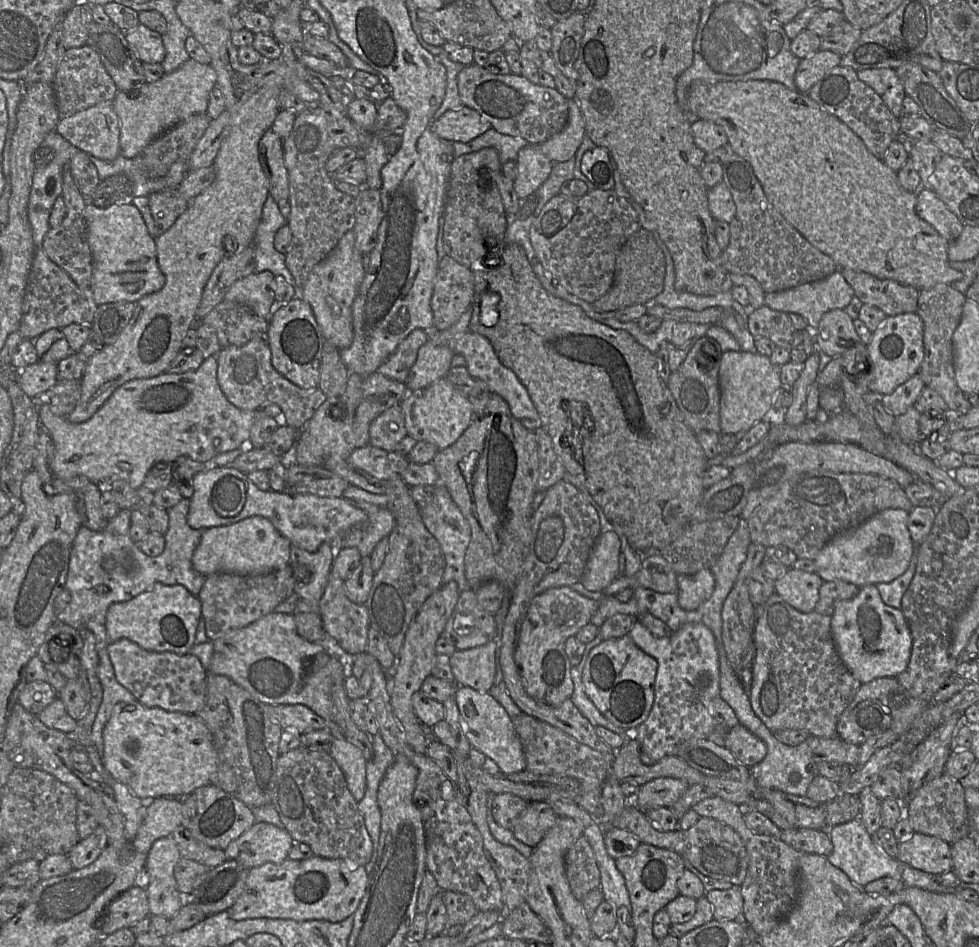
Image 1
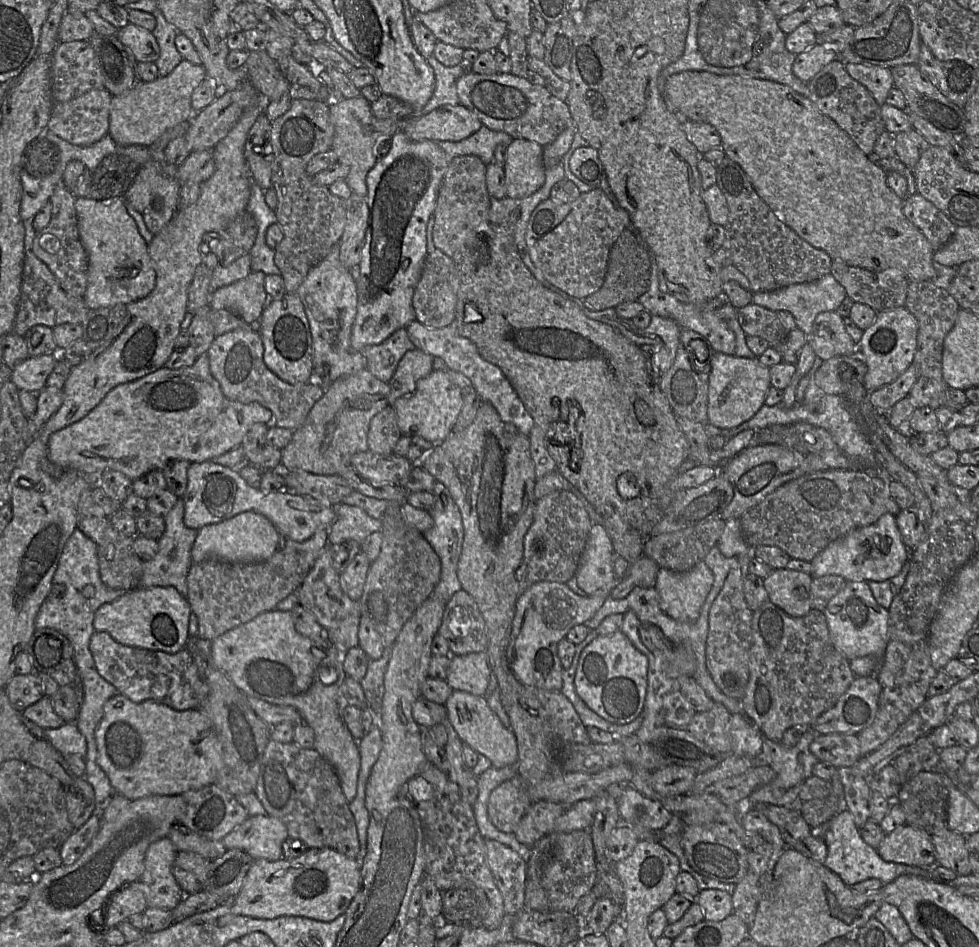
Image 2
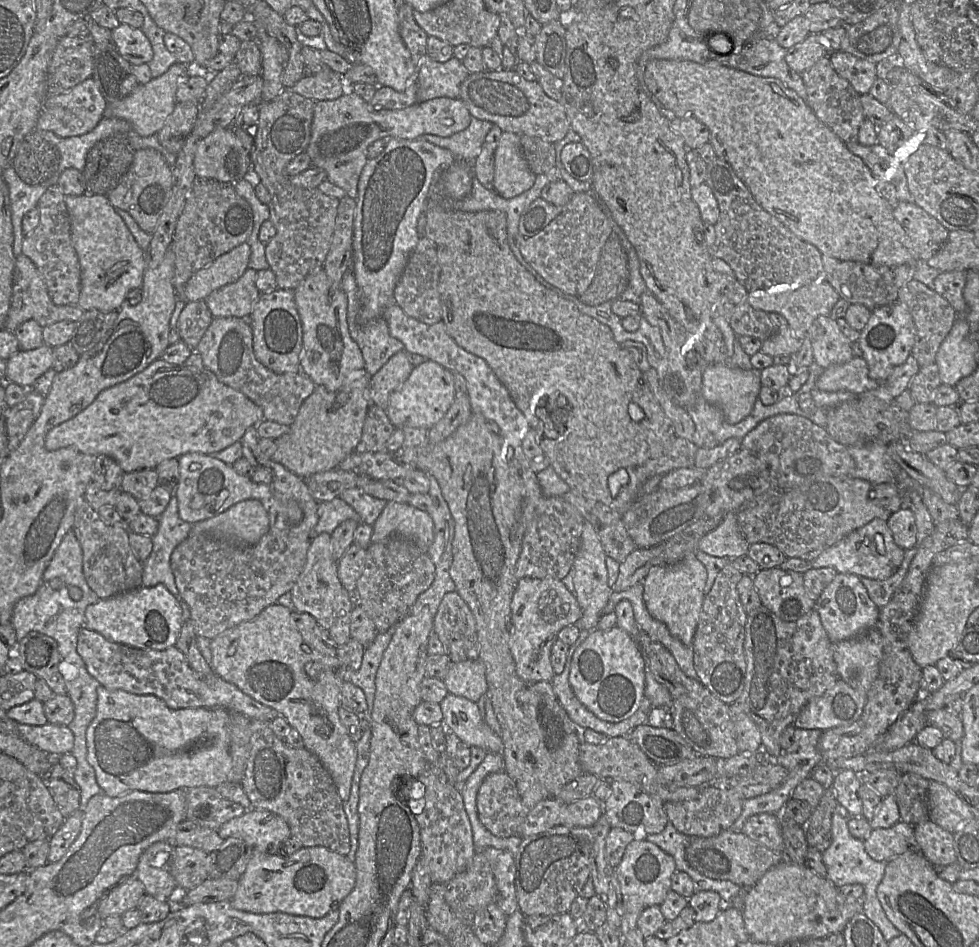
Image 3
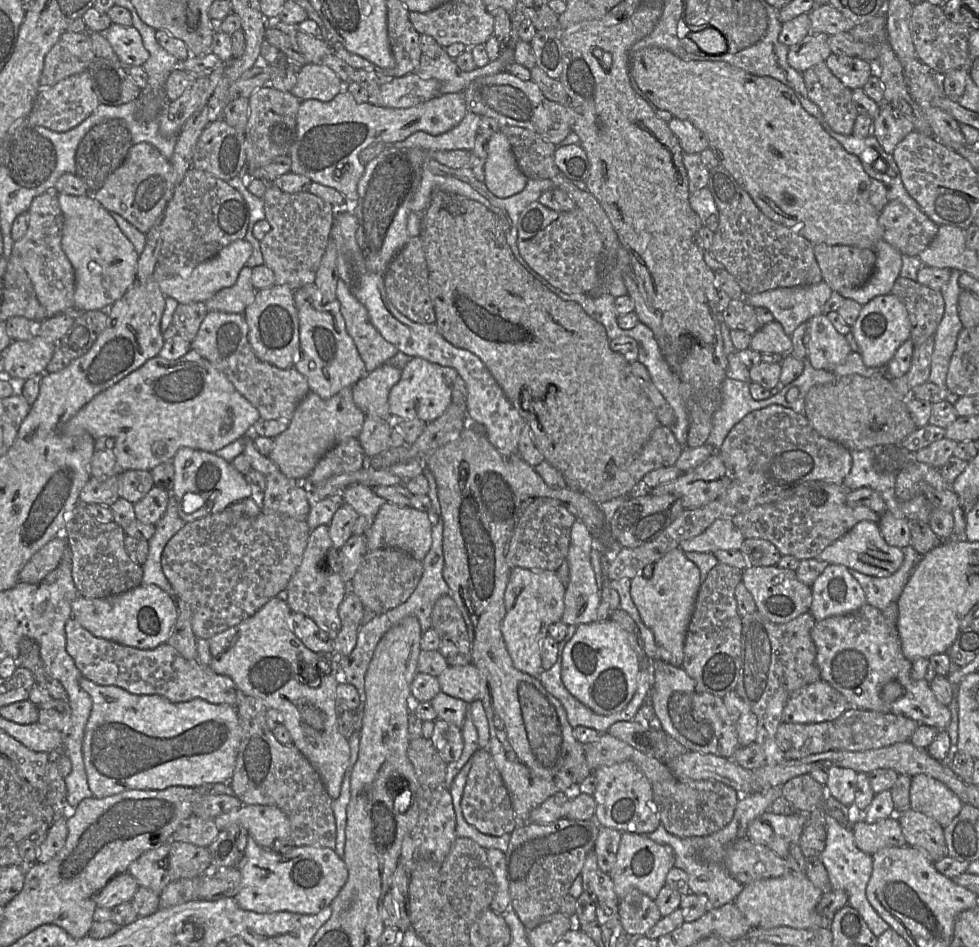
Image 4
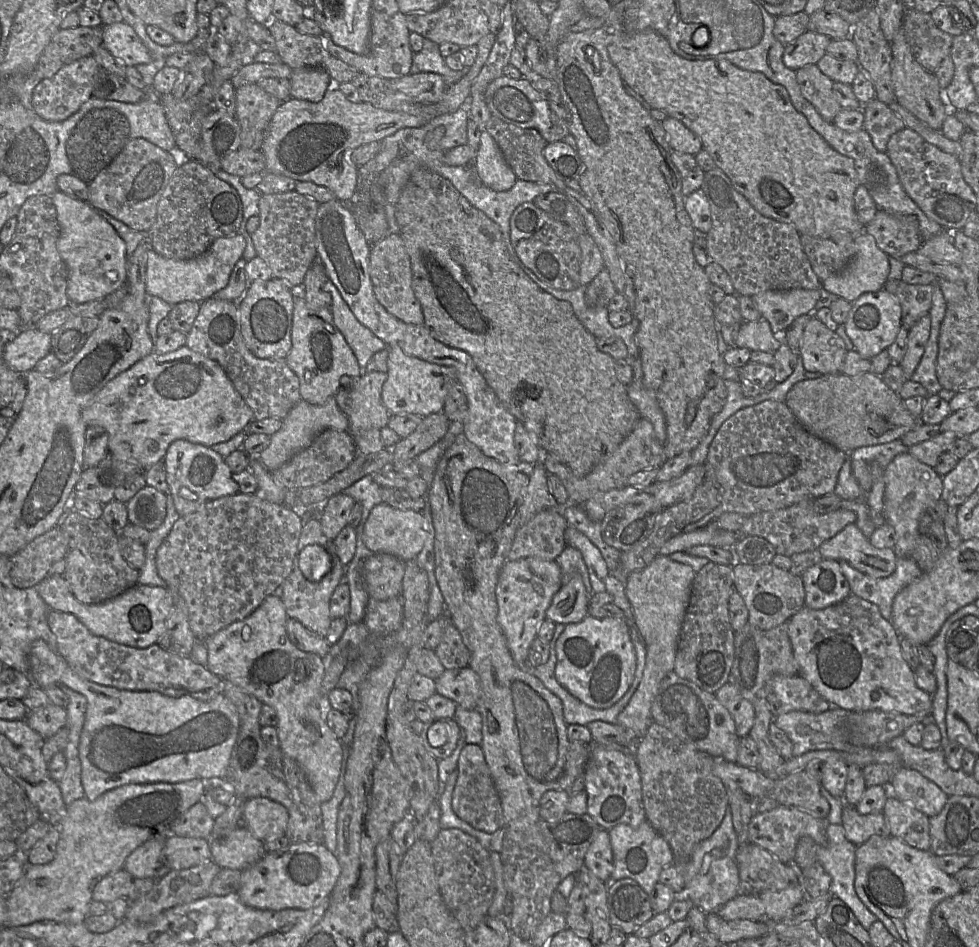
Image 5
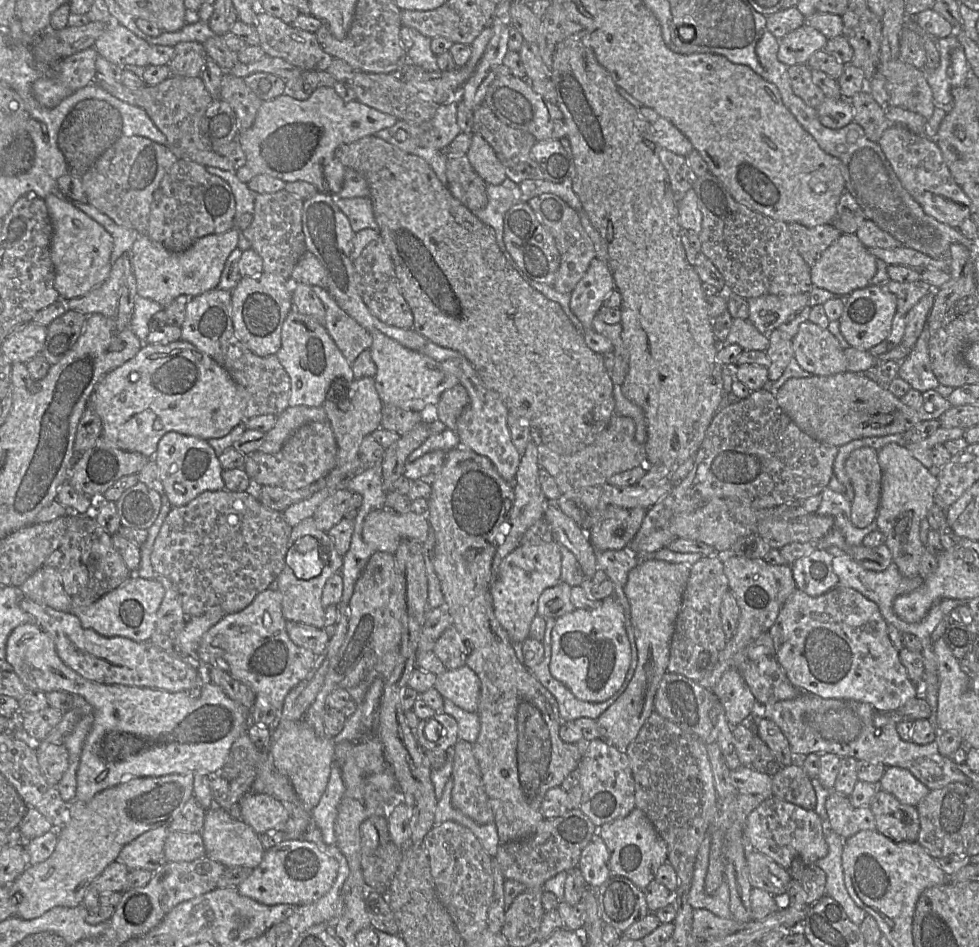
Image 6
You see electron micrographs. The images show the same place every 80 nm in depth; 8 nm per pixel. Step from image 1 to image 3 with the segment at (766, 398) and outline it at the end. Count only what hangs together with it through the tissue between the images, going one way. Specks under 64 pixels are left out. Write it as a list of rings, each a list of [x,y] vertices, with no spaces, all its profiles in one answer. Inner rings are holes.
[[[727,363],[707,364],[703,372],[702,395],[705,400],[718,407],[729,424],[737,424],[748,417],[759,397],[762,387],[761,371],[741,369]]]

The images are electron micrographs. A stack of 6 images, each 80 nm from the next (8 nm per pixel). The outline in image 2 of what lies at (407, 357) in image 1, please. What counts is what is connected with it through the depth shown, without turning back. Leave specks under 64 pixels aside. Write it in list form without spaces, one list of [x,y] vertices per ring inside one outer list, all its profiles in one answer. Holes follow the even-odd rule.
[[[405,328],[392,333],[380,344],[366,345],[361,353],[367,360],[366,368],[378,379],[388,383],[404,354],[415,349]]]

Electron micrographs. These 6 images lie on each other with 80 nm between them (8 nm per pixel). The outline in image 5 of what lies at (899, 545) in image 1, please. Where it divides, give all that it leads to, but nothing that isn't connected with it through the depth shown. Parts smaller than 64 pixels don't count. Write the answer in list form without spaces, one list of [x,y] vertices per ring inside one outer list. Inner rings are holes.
[[[855,523],[844,527],[834,537],[823,542],[818,549],[825,559],[846,561],[860,572],[878,578],[891,575],[896,569],[898,559],[892,548],[873,546]]]

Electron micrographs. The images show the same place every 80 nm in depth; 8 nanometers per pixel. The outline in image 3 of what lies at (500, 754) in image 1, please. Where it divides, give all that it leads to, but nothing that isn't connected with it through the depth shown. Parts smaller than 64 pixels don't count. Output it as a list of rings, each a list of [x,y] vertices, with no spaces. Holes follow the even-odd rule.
[[[448,693],[439,705],[443,714],[442,725],[449,732],[453,732],[469,747],[502,754],[502,739],[485,722],[477,702]]]

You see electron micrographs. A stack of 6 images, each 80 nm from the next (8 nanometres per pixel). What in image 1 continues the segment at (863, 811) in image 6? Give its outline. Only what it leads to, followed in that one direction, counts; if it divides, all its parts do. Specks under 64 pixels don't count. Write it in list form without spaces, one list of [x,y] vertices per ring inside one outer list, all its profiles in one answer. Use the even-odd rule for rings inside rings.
[[[917,832],[900,840],[896,859],[903,865],[934,875],[950,872],[953,867],[951,844]]]

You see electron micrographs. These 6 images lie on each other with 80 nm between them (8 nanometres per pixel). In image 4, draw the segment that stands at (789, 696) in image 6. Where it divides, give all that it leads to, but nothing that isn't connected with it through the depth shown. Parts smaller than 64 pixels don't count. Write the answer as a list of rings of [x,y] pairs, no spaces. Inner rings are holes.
[[[819,680],[789,698],[783,710],[783,722],[809,724],[834,721],[849,709],[852,709],[851,704],[844,695]]]

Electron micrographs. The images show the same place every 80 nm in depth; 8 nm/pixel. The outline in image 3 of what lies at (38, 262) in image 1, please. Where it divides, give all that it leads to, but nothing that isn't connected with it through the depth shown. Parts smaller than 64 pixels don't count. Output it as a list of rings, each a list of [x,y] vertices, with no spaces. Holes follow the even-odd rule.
[[[23,254],[16,257],[13,271],[13,291],[11,304],[5,321],[5,328],[10,332],[28,320],[35,320],[39,325],[47,325],[60,321],[79,321],[85,311],[76,305],[56,305],[53,303],[45,284],[44,278],[35,264]]]

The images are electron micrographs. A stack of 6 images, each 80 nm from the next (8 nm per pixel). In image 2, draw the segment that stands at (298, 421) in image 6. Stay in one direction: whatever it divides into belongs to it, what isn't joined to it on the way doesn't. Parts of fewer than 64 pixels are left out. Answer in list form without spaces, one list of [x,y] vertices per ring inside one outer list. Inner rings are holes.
[[[367,368],[343,376],[325,387],[323,396],[313,405],[304,423],[293,432],[289,444],[281,450],[281,466],[288,472],[303,470],[317,475],[338,475],[350,467],[354,454],[368,450],[368,431],[374,415],[389,406],[388,383],[375,377]]]

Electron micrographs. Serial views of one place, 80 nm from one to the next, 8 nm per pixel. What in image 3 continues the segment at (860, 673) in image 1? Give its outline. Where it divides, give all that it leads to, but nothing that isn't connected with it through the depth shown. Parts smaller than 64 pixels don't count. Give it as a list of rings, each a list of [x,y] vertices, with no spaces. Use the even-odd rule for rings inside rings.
[[[837,573],[815,602],[814,609],[833,643],[858,636],[877,626],[880,608],[870,599],[867,589],[855,574]]]

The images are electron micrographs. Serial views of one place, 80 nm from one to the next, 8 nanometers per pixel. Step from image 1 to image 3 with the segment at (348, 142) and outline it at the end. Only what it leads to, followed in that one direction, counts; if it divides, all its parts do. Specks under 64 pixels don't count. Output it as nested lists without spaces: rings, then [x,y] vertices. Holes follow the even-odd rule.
[[[285,88],[273,100],[256,103],[259,116],[253,129],[251,168],[271,196],[269,221],[276,233],[265,245],[265,256],[276,276],[278,288],[285,290],[295,290],[310,274],[323,266],[336,226],[339,200],[317,188],[305,189],[293,185],[285,172],[287,164],[304,153],[308,146],[315,102],[298,95],[291,88]]]

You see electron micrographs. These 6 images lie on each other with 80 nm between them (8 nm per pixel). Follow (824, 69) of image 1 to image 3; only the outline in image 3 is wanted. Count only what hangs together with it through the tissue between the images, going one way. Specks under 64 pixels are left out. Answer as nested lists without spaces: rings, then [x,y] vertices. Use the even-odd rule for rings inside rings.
[[[810,34],[802,43],[787,49],[786,62],[795,72],[803,74],[830,53],[828,39],[823,34]]]

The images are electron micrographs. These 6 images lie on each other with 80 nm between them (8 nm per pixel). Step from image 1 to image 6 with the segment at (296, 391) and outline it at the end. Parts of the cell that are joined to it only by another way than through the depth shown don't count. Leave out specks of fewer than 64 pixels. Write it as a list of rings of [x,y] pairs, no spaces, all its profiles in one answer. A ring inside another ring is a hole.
[[[213,289],[192,297],[186,305],[181,339],[194,345],[221,365],[245,398],[243,423],[253,417],[279,416],[289,407],[291,380],[275,355],[260,357],[251,352],[235,335],[232,321],[231,292]]]

